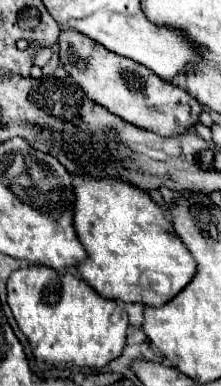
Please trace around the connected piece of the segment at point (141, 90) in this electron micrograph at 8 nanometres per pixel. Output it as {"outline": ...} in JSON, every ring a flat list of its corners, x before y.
{"outline":[[63,30,59,34,59,60,69,76,83,88,85,96,95,104,101,104,111,114,131,122,139,128,147,128,161,136,177,136,179,132,187,132,187,128,197,124,201,106,191,98,183,88,159,78,149,68,109,52,101,44,95,44,91,38,75,32]]}

